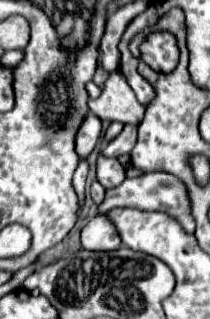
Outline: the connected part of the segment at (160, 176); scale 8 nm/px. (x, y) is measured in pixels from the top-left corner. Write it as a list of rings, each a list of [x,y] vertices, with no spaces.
[[[154,171],[154,173],[142,173],[138,177],[126,179],[122,185],[108,189],[104,203],[100,205],[100,213],[106,213],[114,207],[136,207],[136,209],[144,209],[144,211],[164,211],[170,217],[174,217],[186,231],[194,231],[194,217],[190,215],[190,195],[188,189],[182,185],[182,179],[170,175],[170,173],[162,173],[162,171]]]

